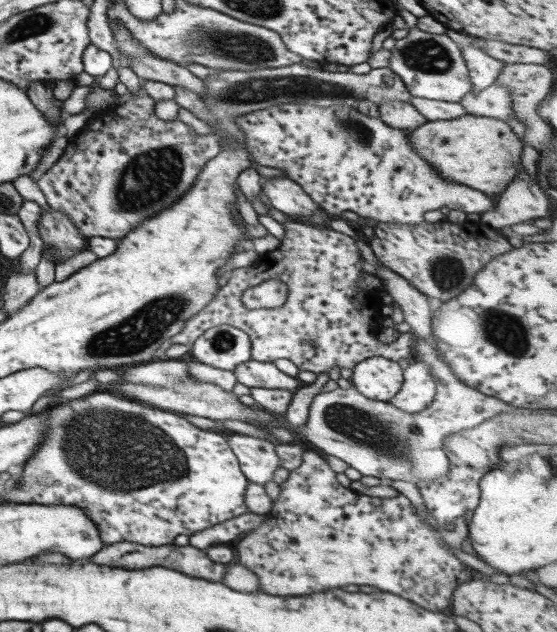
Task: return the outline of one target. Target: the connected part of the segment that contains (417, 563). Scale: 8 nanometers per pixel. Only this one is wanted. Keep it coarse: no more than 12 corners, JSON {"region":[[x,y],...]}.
{"region":[[304,451],[233,547],[259,592],[445,610],[471,570],[401,493]]}

